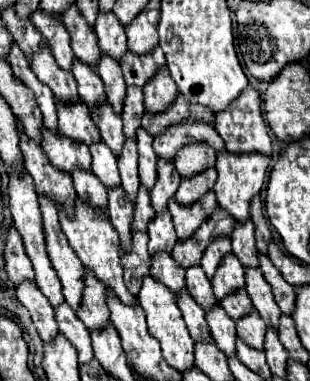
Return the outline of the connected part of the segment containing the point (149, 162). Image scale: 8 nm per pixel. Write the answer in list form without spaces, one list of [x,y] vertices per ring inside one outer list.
[[[140,130],[136,132],[136,144],[138,144],[138,172],[140,172],[140,182],[144,184],[144,188],[150,192],[156,184],[158,178],[158,156],[152,148],[152,136],[148,136],[148,132]]]

